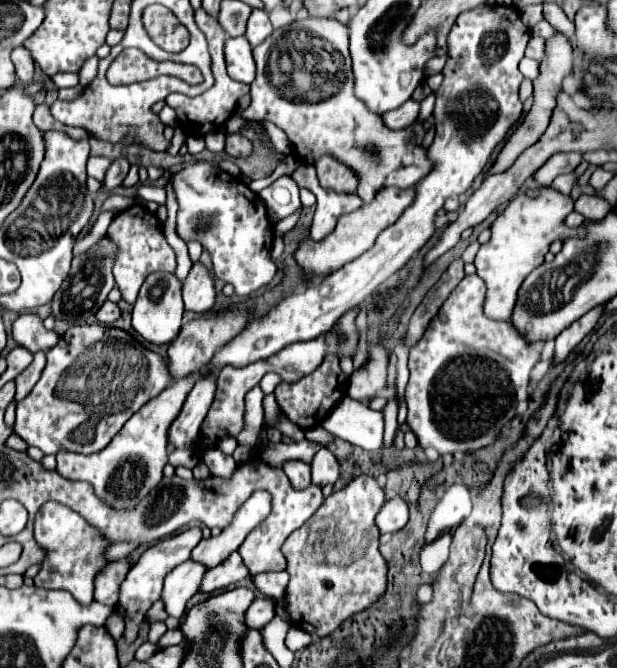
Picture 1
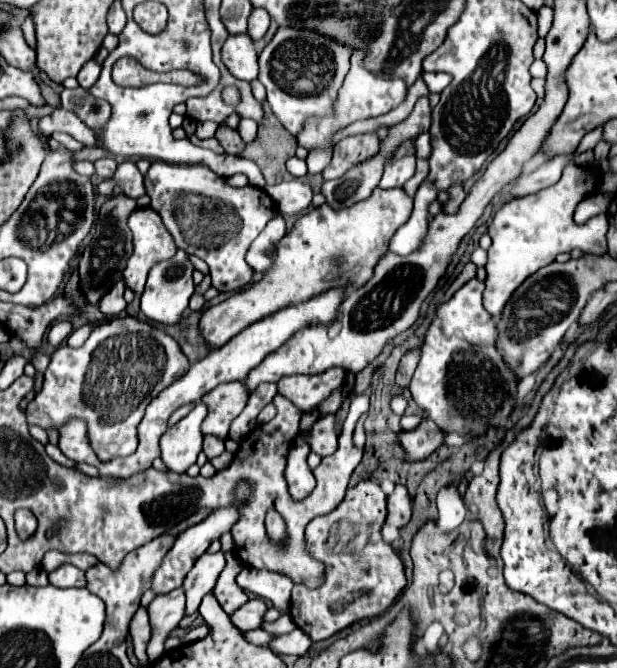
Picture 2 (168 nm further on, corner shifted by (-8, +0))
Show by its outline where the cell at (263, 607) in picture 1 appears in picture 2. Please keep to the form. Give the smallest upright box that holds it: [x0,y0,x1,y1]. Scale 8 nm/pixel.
[230,598,266,632]

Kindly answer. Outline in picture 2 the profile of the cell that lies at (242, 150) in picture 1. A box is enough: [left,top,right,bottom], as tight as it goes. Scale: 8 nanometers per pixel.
[214,124,246,156]

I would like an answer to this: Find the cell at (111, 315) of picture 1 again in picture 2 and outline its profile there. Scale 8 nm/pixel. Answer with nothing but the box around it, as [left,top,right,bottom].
[98,282,126,316]

